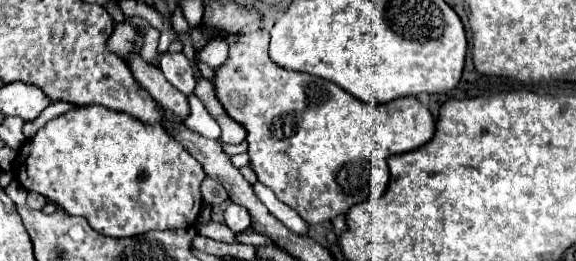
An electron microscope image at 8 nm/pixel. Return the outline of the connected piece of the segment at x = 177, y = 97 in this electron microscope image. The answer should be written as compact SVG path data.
M138 53L130 55L128 67L132 71L132 77L138 81L138 85L146 89L154 97L156 103L170 109L174 115L182 119L188 117L190 107L188 107L186 95L180 93L176 87L172 87L158 67L152 67L150 63L146 63Z

